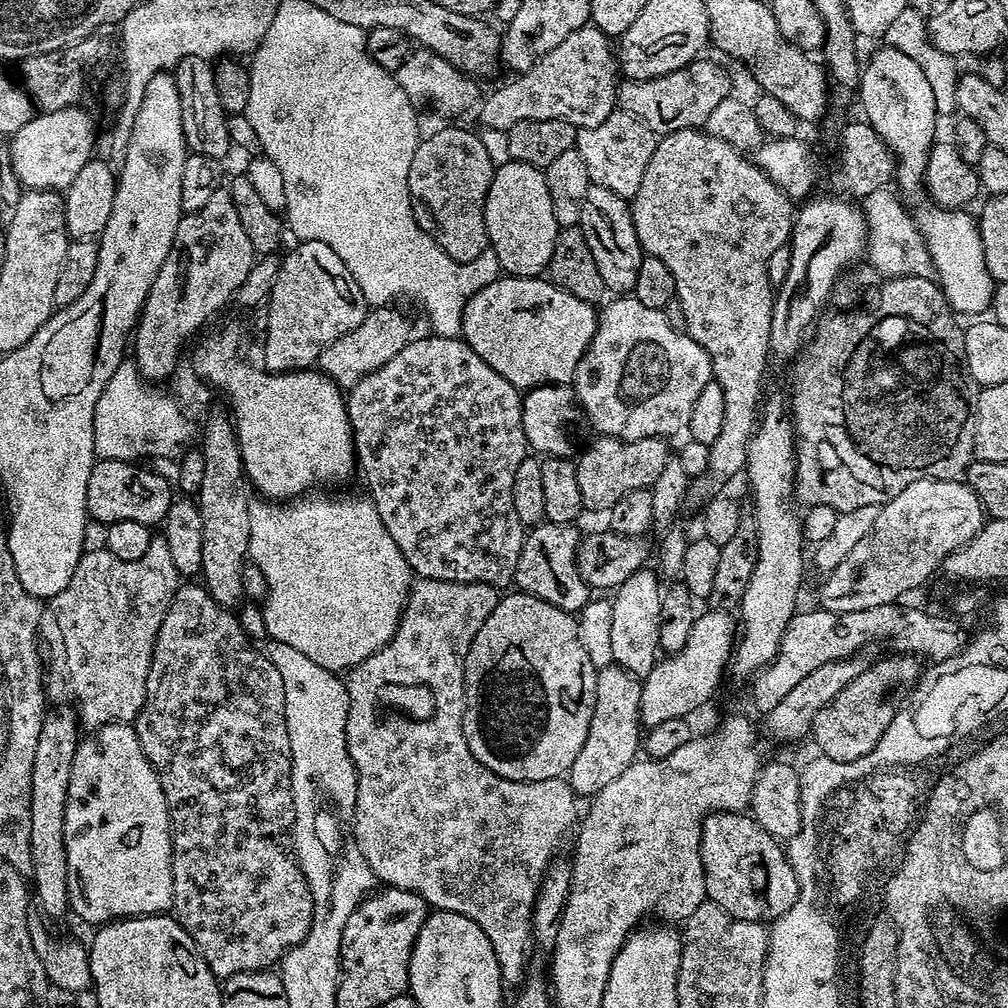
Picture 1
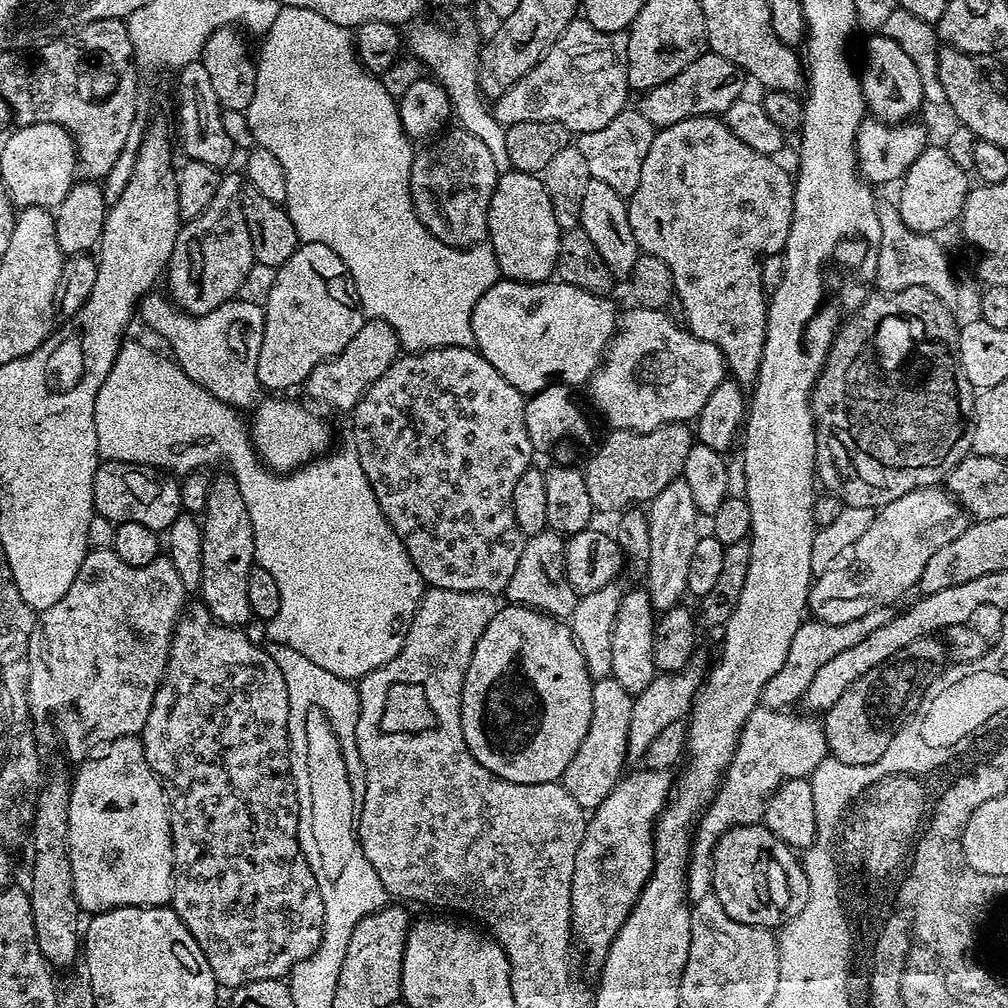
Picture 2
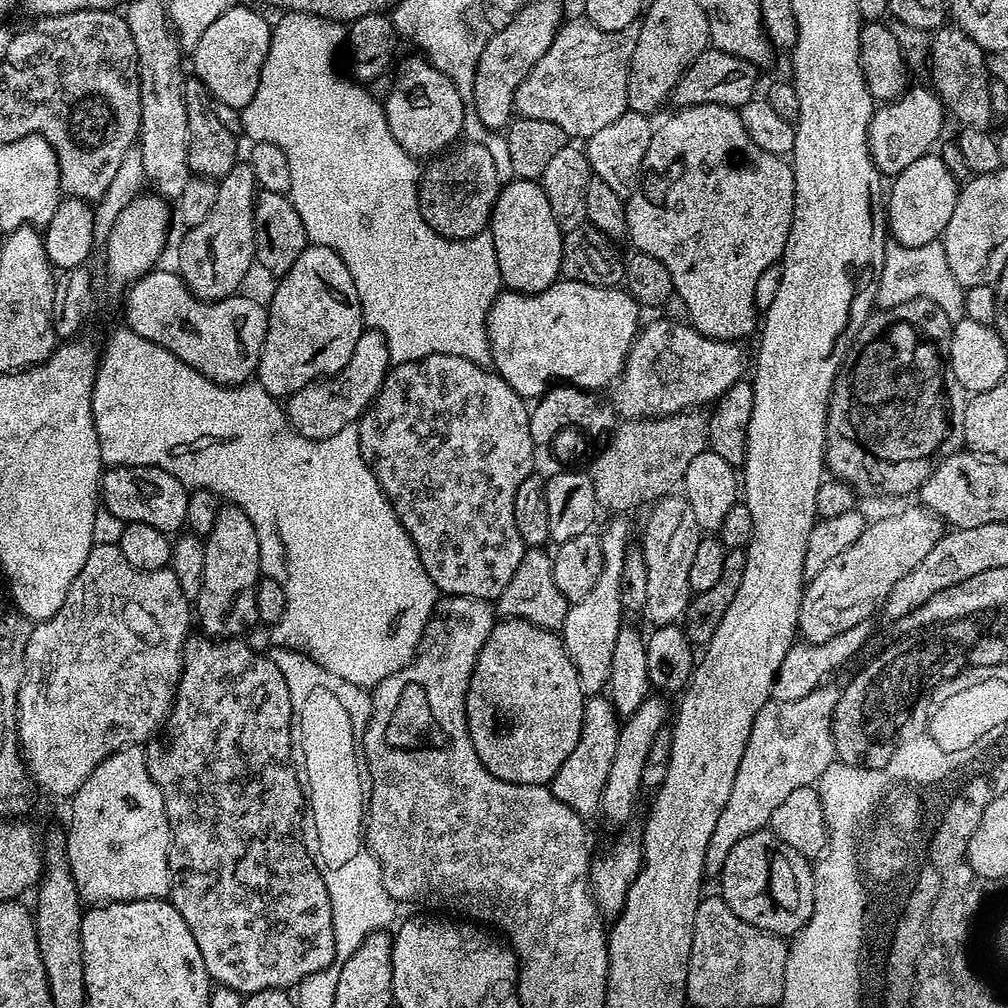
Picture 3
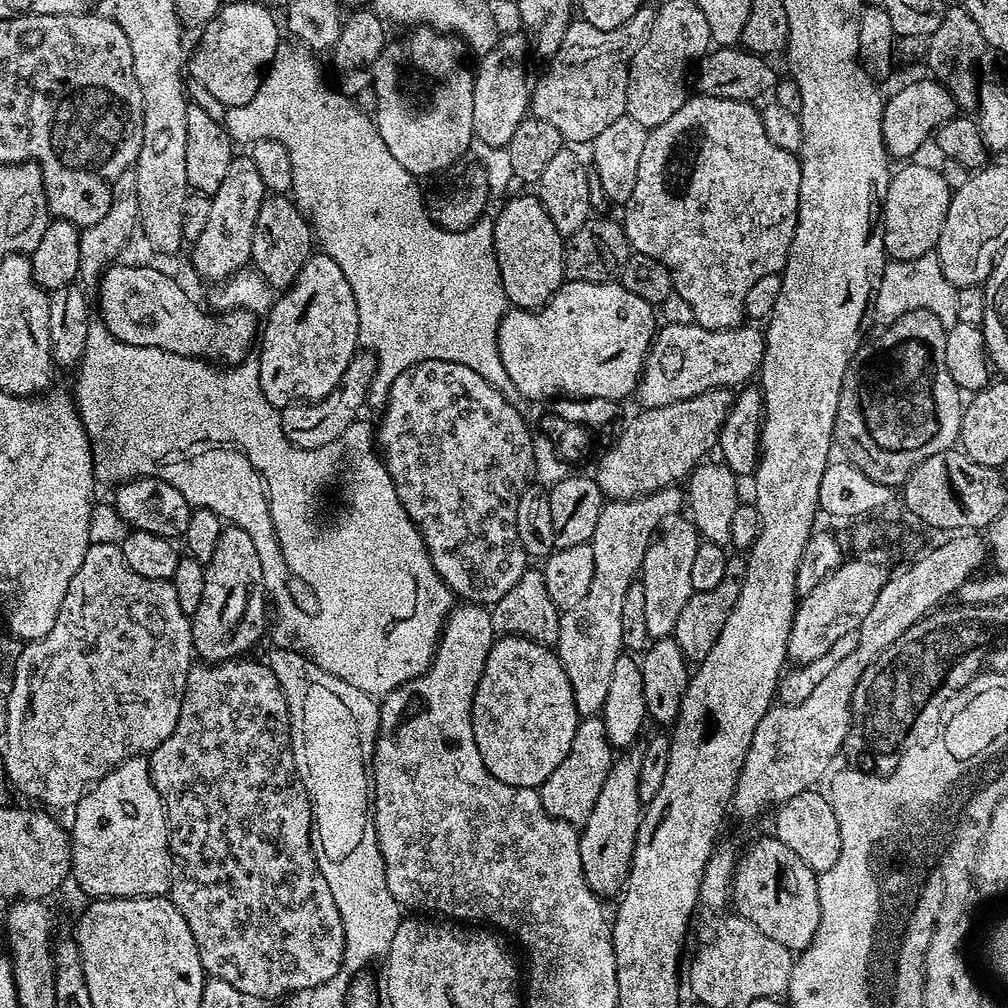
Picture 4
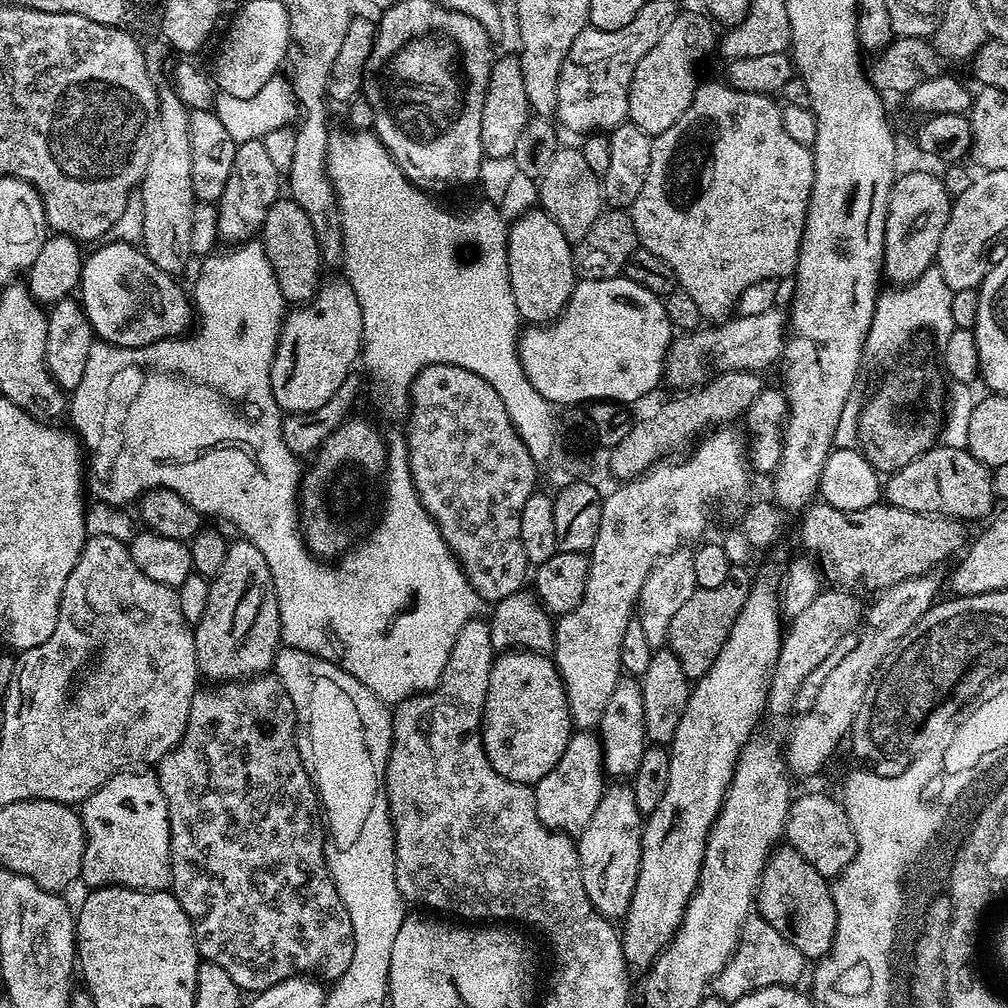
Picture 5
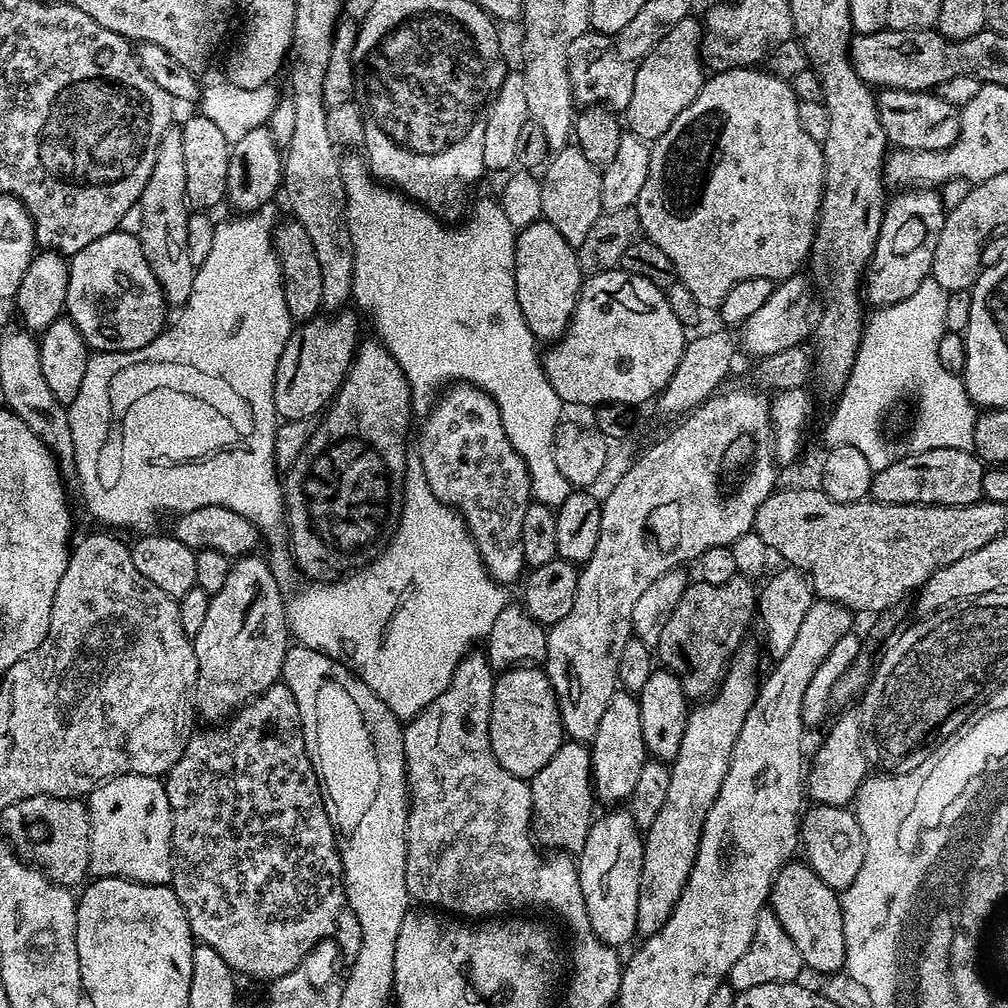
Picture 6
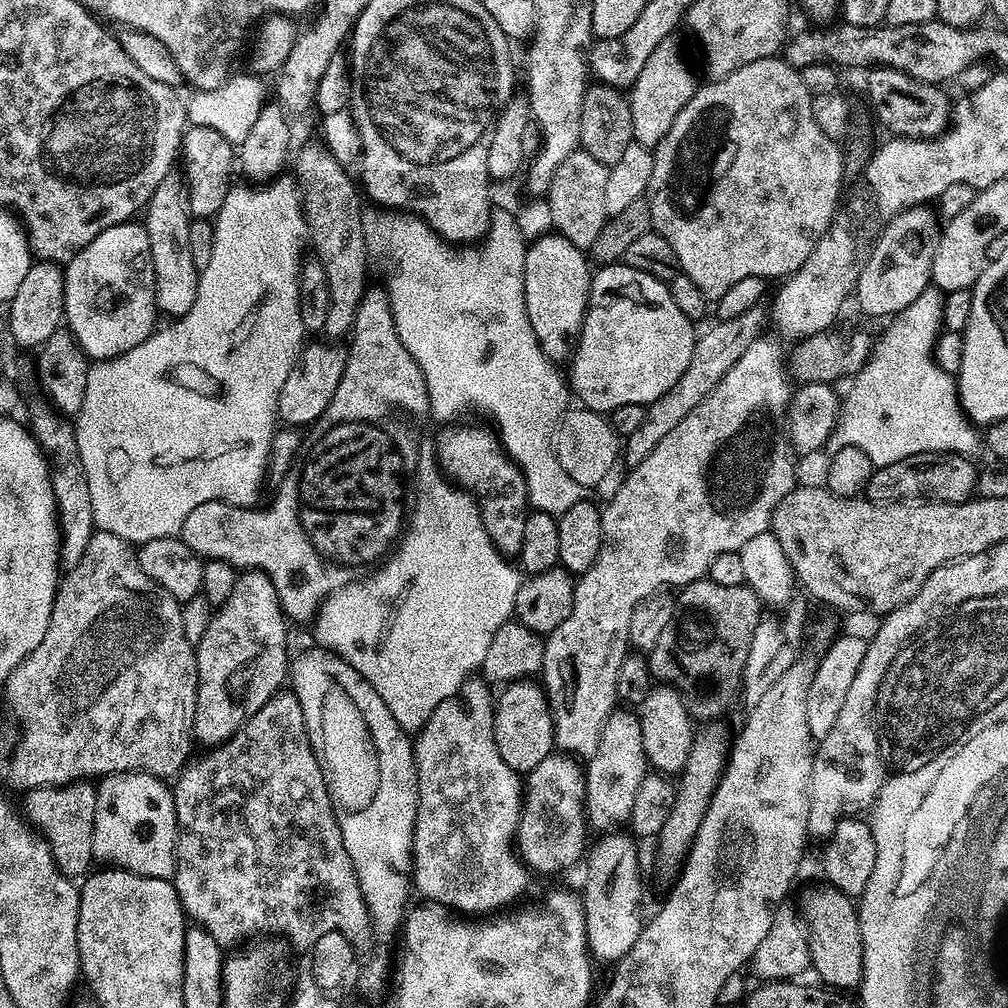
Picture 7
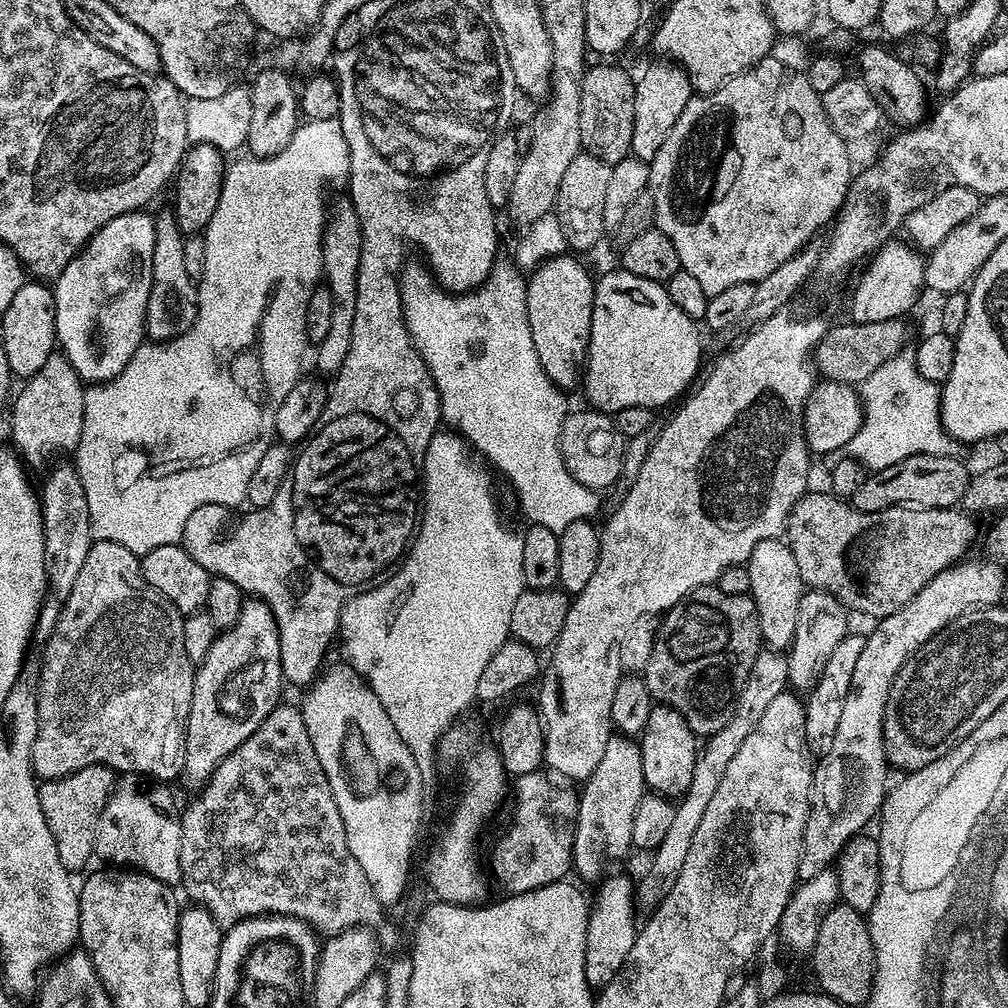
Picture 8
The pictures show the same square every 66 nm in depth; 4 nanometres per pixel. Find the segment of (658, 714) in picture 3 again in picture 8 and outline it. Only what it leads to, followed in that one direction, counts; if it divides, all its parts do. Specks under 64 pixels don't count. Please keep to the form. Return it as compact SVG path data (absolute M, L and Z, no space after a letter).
M612 874L599 881L597 888L600 889L597 890L596 897L593 895L590 900L586 930L586 982L594 990L605 988L614 978L614 974L622 970L638 931L638 909L633 881Z

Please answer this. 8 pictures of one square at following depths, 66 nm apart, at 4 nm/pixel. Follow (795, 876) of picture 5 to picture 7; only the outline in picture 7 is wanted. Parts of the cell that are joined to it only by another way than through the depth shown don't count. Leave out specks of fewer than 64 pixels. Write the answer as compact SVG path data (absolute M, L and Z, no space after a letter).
M831 886L823 887L810 889L800 900L799 911L807 928L808 962L811 971L813 973L816 971L825 980L823 983L829 989L855 989L860 983L863 968L860 928L856 918L857 909L853 901L844 893L837 892Z

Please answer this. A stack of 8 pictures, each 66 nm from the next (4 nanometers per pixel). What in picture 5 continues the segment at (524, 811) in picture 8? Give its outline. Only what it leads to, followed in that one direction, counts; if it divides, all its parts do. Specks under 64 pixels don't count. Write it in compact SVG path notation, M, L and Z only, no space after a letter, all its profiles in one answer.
M592 730L573 731L554 770L550 770L550 774L546 774L534 786L538 818L555 832L579 834L590 826L590 818L594 818L594 810L598 810L605 787L604 755L599 735Z

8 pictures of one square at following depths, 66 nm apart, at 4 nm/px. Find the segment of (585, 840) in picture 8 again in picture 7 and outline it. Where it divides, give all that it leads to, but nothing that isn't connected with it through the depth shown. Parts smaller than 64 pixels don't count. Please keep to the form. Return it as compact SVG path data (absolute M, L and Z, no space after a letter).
M616 710L608 717L606 726L602 726L602 734L598 738L598 750L587 757L584 774L584 814L588 817L588 827L596 834L611 834L621 826L628 824L630 810L634 810L634 797L638 794L638 786L644 776L649 775L646 750L642 746L642 726L639 715L632 716L628 710Z

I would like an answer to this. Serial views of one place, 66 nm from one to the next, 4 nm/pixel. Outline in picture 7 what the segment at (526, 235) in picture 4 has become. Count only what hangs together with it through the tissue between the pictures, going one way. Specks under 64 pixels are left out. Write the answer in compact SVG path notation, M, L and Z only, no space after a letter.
M559 234L540 236L527 245L524 253L526 314L530 318L530 330L534 330L534 338L538 338L538 346L550 361L567 361L580 339L588 309L588 294L592 290L593 273L588 272L587 259L589 257L581 249Z

